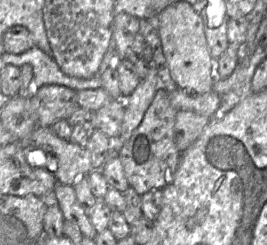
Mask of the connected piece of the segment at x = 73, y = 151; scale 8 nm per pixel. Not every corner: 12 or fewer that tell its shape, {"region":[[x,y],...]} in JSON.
{"region":[[50,128],[27,136],[57,160],[58,184],[73,186],[93,171],[86,146],[60,139]]}

